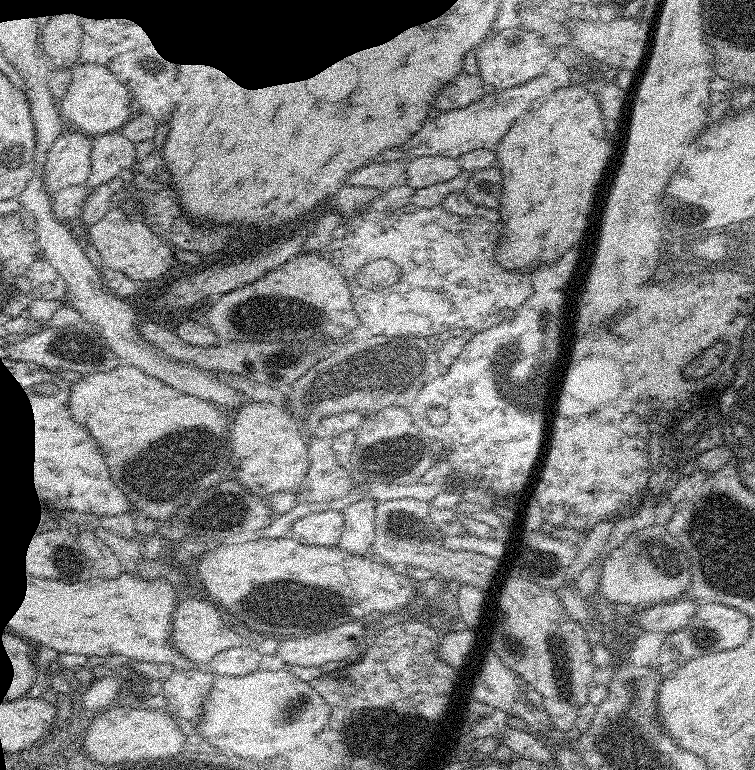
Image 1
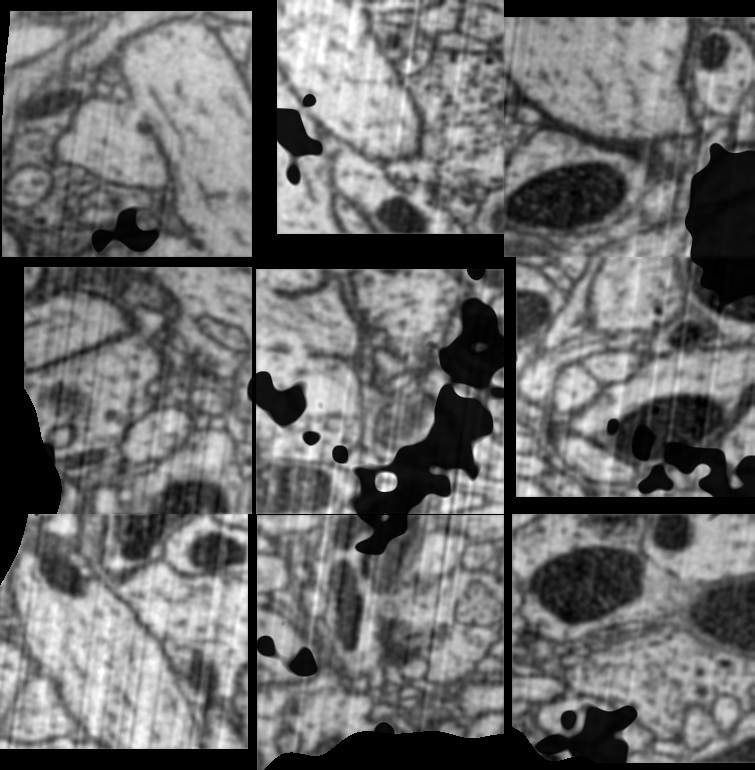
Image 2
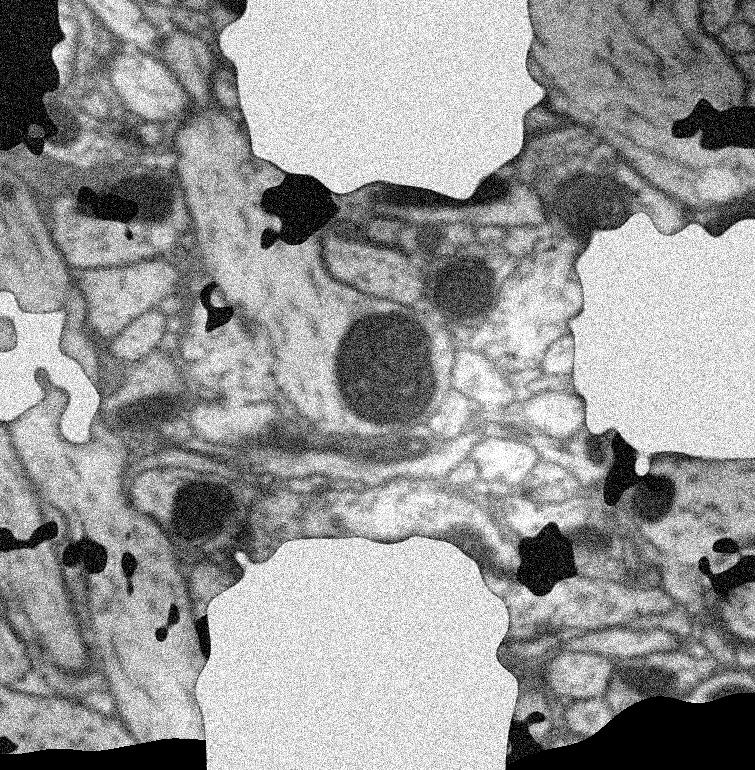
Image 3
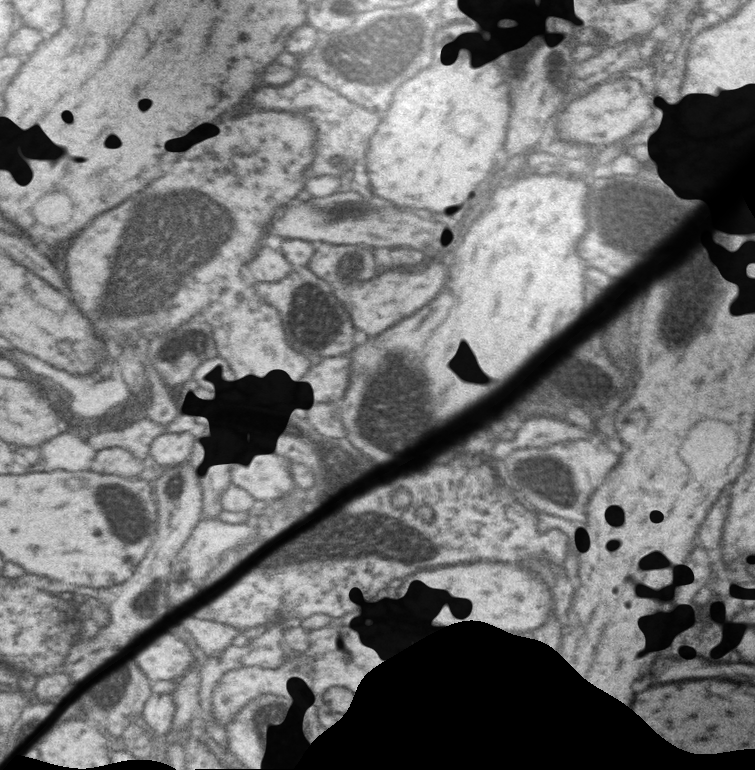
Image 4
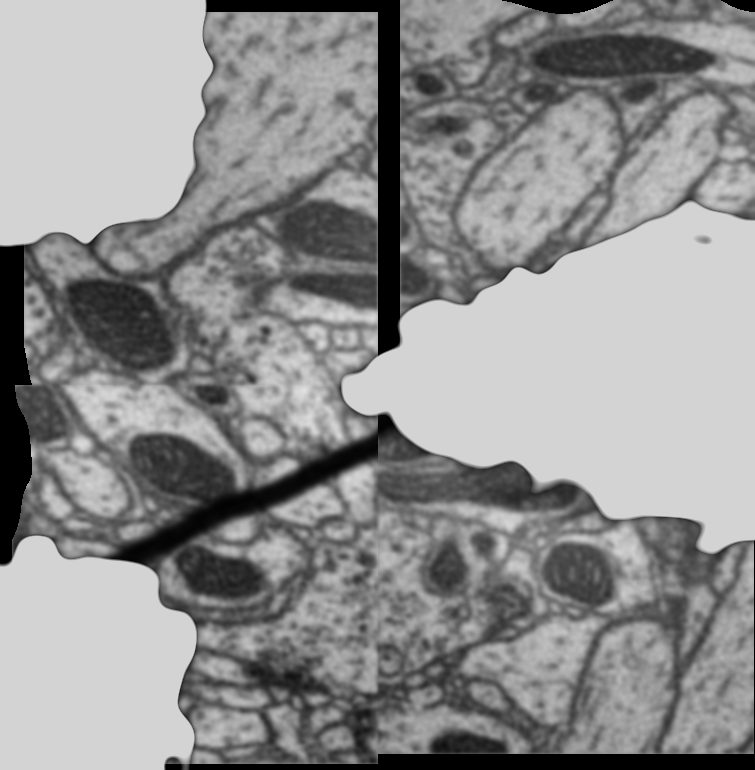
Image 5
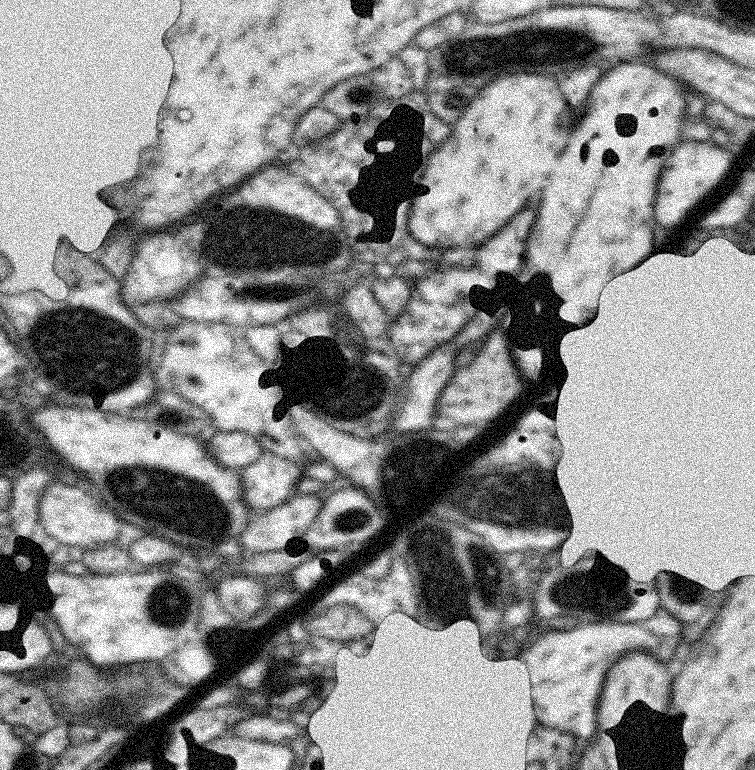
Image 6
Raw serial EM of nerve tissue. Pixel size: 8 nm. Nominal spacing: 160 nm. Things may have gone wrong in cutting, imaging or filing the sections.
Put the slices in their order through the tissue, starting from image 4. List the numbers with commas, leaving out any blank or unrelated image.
4, 3, 5, 6, 2, 1

